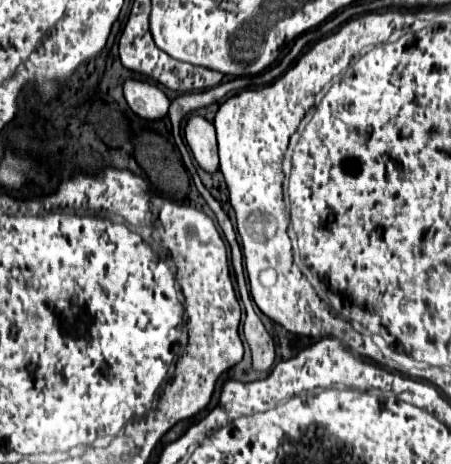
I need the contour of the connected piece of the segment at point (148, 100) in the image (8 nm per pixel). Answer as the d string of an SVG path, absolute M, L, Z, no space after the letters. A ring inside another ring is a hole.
M129 78L123 84L125 98L129 108L145 118L145 120L161 120L167 116L167 108L171 100L165 96L165 92L151 82L143 82L141 78Z

